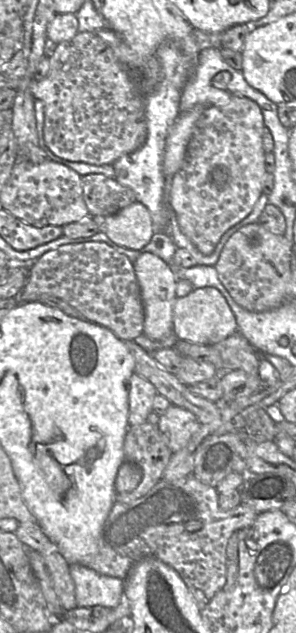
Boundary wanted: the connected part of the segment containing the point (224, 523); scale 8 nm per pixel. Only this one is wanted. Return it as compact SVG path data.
M192 474L188 475L184 478L174 480L174 481L168 481L165 479L160 479L152 488L151 490L144 495L143 497L131 502L131 503L118 503L115 502L113 507L111 508L111 511L101 529L98 545L96 547L96 552L92 553L90 555L85 556L83 559L81 559L80 565L83 565L84 567L87 567L91 570L94 570L95 572L110 576L119 578L122 580L125 580L131 570L131 568L140 560L148 557L156 558L168 566L172 567L181 577L185 585L187 586L188 590L193 595L199 610L201 611L204 609L210 601L213 599L213 597L221 591L227 581L227 555L226 555L226 549L229 542L230 537L243 529L246 529L255 522L258 512L256 512L253 508L248 507L246 505L239 505L236 508L228 511L224 511L220 508L218 504L218 496L219 493L217 493L215 488L212 488L211 486L208 486L206 484L201 483L199 480L197 480Z

